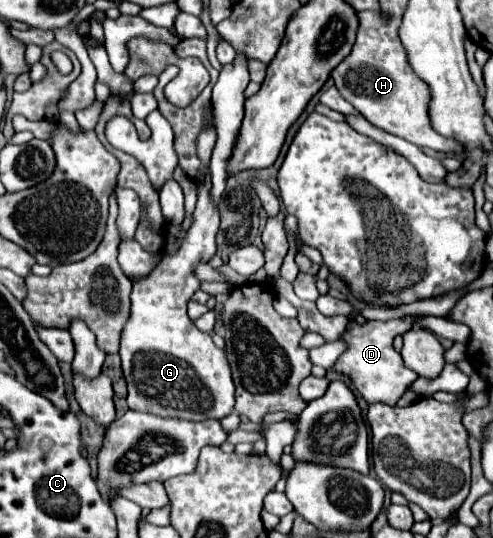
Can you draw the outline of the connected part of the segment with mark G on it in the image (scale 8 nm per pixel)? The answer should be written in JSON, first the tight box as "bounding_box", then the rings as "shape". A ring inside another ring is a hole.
{"bounding_box":[119,121,235,421],"shape":[[[211,121],[211,129],[207,127],[199,133],[197,141],[197,153],[203,161],[203,175],[197,181],[199,199],[193,211],[193,223],[181,243],[181,249],[175,255],[165,255],[149,277],[133,285],[131,315],[121,333],[119,349],[121,367],[129,389],[129,409],[185,421],[223,419],[233,413],[235,405],[235,385],[225,353],[213,343],[211,335],[199,331],[187,315],[187,301],[201,287],[201,281],[193,269],[199,263],[209,263],[217,251],[215,235],[219,231],[219,213],[209,199],[209,159],[213,145],[215,127]]]}

